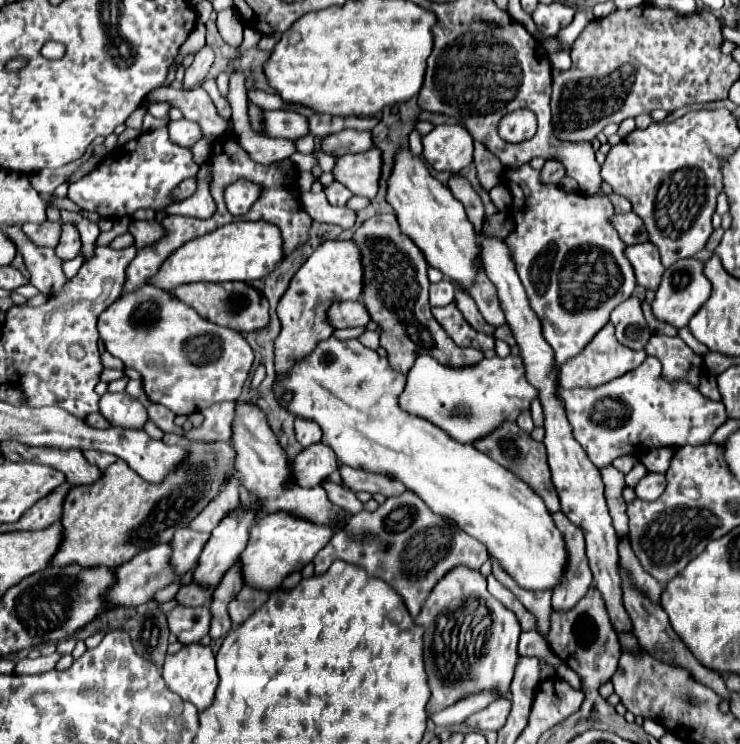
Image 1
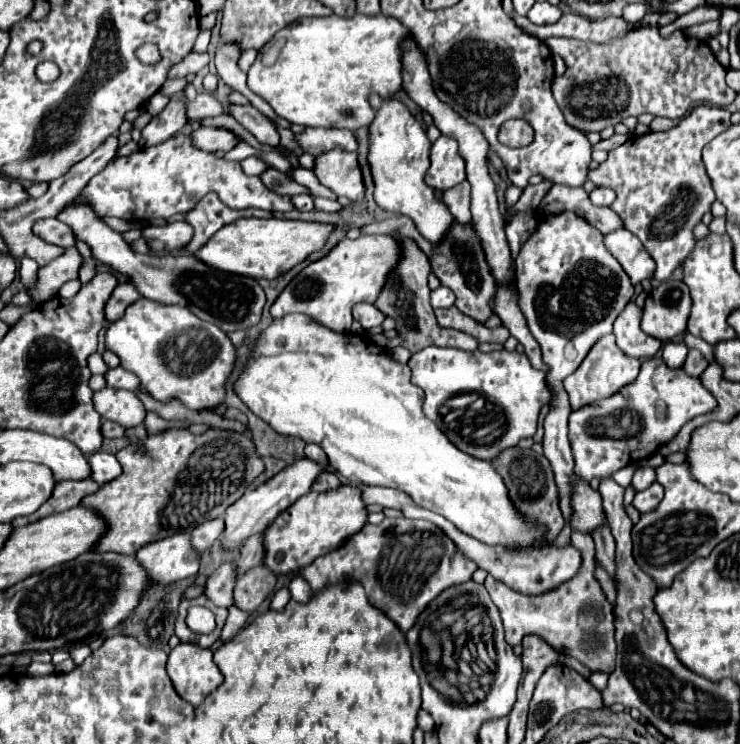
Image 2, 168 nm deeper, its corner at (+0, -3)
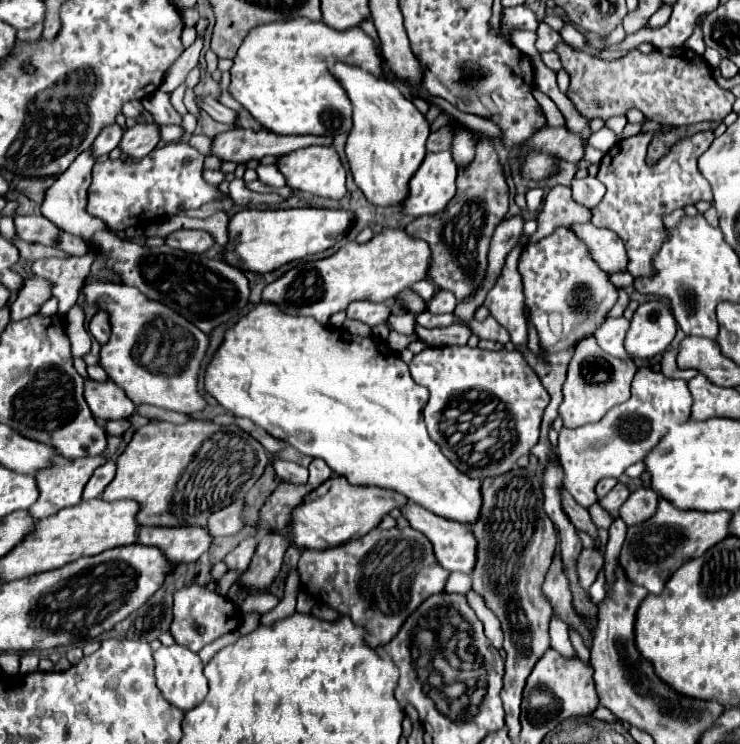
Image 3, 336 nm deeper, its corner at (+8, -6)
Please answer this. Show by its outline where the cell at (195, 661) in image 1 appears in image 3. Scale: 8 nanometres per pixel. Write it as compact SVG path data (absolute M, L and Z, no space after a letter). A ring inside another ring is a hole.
M174 644L174 646L160 646L154 652L154 660L156 660L156 684L172 706L178 706L182 712L188 712L206 698L208 680L202 672L202 662L198 654Z

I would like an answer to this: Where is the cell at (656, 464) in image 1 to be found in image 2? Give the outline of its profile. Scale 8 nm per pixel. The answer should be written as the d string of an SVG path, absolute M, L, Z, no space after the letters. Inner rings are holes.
M642 467L642 469L638 469L638 471L634 473L630 485L634 487L634 491L642 491L642 489L650 487L650 483L654 483L654 481L656 481L654 469L652 469L652 467Z

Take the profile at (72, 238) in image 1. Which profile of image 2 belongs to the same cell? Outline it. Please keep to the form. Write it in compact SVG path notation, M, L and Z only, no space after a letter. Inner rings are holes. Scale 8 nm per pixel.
M66 249L66 253L58 259L54 259L52 263L48 263L46 267L38 269L38 277L36 283L32 285L32 289L28 289L28 295L32 297L32 303L44 303L50 297L56 297L60 287L70 281L70 279L78 279L78 269L80 269L82 257L78 253L78 249Z

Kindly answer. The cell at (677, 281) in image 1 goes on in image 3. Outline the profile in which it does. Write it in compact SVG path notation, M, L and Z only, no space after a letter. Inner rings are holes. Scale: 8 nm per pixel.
M648 300L638 306L626 336L630 358L652 358L662 354L676 336L676 320L664 300Z

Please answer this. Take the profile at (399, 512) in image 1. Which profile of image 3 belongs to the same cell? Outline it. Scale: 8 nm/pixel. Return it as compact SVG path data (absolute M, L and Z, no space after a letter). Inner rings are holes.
M374 528L358 540L322 552L304 550L298 560L300 584L306 592L334 608L338 614L348 614L370 634L370 644L388 644L406 616L432 594L444 592L448 572L438 564L430 540L414 528Z

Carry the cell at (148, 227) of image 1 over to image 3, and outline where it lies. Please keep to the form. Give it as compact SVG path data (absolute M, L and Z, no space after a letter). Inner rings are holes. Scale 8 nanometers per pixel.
M176 230L166 236L166 246L182 250L182 252L190 252L190 254L204 252L212 244L214 244L212 236L204 230Z

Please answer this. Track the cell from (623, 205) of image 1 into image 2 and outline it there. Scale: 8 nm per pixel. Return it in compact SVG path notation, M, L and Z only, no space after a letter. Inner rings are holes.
M596 187L596 189L590 191L590 201L592 201L594 205L604 205L604 207L608 207L608 205L614 201L614 197L616 197L616 193L614 193L610 187Z

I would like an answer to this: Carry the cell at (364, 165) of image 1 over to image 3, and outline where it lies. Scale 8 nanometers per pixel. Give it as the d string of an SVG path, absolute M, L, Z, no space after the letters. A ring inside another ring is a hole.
M308 146L296 152L290 152L278 160L280 172L286 176L288 186L310 192L322 198L334 198L340 200L346 196L346 170L340 162L338 152L332 146Z

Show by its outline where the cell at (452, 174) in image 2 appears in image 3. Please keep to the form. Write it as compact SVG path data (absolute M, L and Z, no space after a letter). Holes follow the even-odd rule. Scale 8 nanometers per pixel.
M428 152L410 180L410 196L402 204L404 212L418 218L444 210L456 194L456 176L458 170L450 152Z

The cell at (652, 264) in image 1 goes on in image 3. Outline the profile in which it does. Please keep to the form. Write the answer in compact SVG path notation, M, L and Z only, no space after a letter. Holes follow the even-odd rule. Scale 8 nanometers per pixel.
M574 224L574 234L586 242L590 256L596 260L596 264L608 272L626 272L626 250L622 240L614 236L614 232L606 228L596 228L594 224Z

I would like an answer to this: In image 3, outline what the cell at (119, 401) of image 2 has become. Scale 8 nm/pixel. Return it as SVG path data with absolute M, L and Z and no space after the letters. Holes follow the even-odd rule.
M88 380L84 384L84 398L96 420L128 420L136 406L114 382Z

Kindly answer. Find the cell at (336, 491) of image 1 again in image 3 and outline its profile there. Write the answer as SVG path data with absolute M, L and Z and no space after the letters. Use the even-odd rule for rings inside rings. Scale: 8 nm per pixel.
M274 458L274 470L276 474L290 484L308 484L308 468L296 464L296 462L286 462Z

